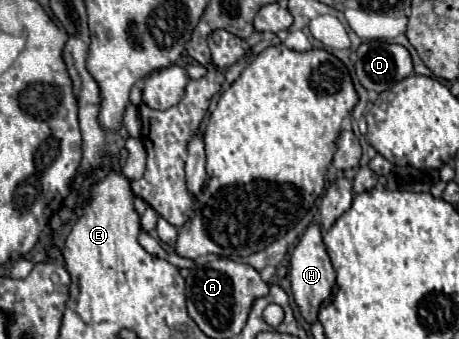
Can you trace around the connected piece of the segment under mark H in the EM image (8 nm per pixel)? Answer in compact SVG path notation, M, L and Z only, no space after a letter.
M315 223L309 225L307 231L301 235L297 247L291 253L289 277L291 277L291 289L293 289L295 303L299 305L303 319L307 323L313 323L317 319L319 305L331 295L331 289L335 285L335 271L333 271L333 265L329 261L327 249L325 249L325 245L321 241L321 227L319 225L315 225Z

